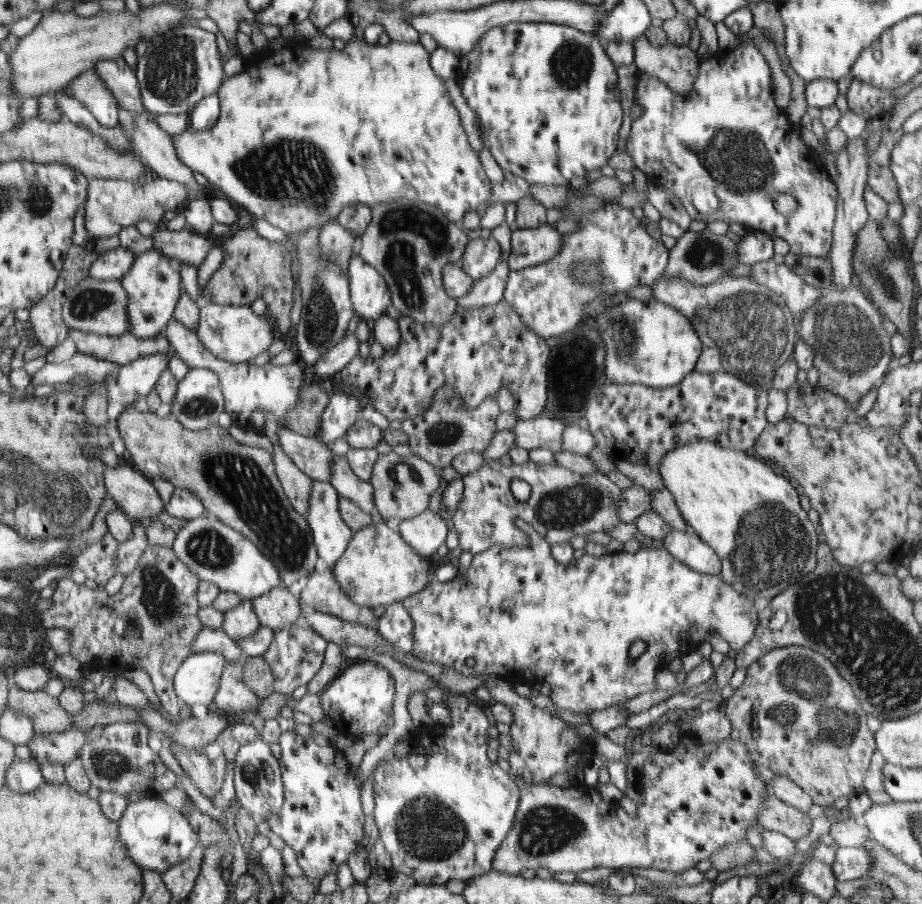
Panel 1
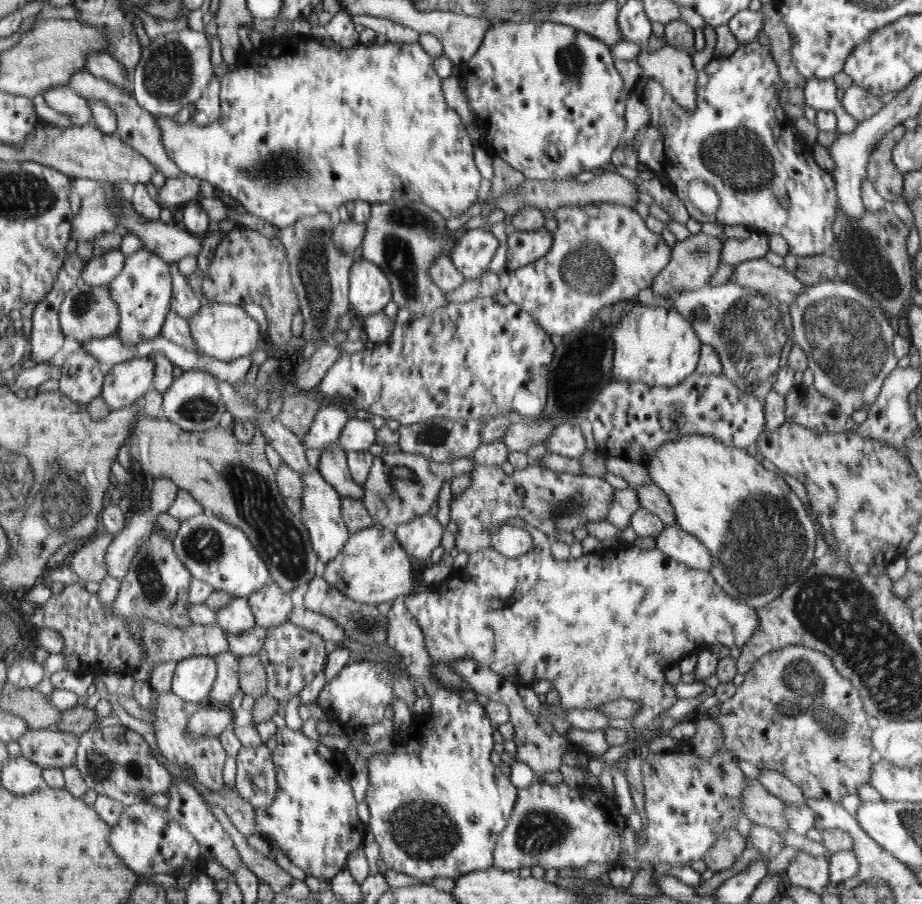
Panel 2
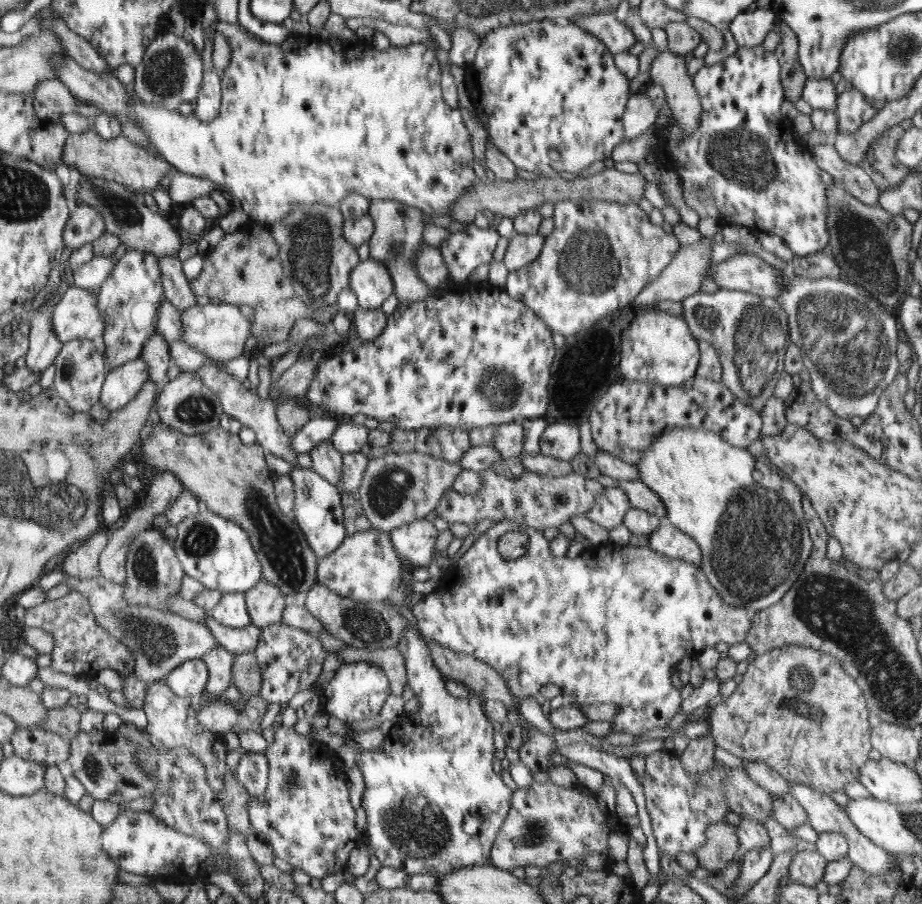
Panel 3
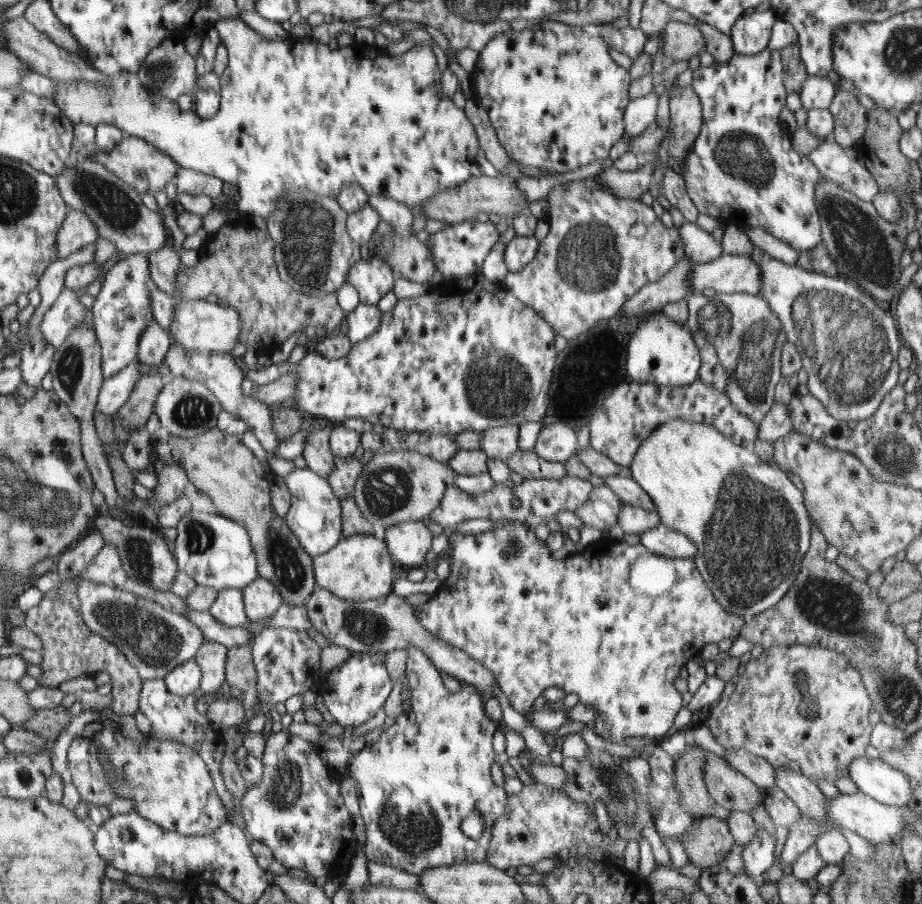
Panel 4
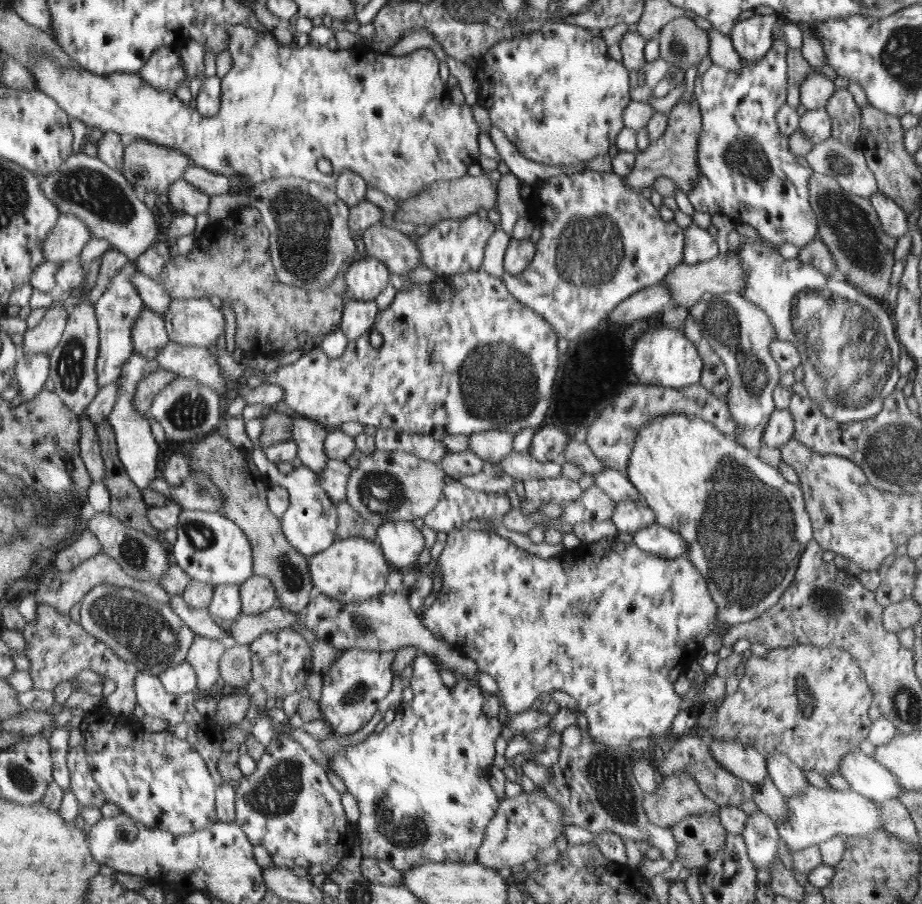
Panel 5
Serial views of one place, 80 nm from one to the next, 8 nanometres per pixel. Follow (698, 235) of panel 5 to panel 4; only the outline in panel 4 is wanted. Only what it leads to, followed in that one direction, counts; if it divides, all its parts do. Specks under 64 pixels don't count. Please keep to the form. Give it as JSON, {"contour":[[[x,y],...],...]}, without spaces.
{"contour":[[[685,220],[678,229],[685,246],[686,257],[692,259],[694,264],[707,263],[723,255],[722,245],[696,223]]]}

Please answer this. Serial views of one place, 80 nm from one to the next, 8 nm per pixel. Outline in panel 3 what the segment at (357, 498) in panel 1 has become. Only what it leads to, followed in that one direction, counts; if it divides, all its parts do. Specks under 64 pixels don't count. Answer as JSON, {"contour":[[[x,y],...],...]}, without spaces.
{"contour":[[[329,440],[317,444],[310,452],[312,470],[338,486],[343,473],[343,454]]]}

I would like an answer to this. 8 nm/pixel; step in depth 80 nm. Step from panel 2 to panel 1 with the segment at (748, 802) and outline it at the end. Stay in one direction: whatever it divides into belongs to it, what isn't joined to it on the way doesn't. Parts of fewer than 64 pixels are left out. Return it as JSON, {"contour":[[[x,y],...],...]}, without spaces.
{"contour":[[[771,791],[764,799],[760,811],[756,810],[756,822],[763,828],[778,832],[794,842],[806,837],[810,832],[812,820],[804,818],[802,813],[779,800]]]}

